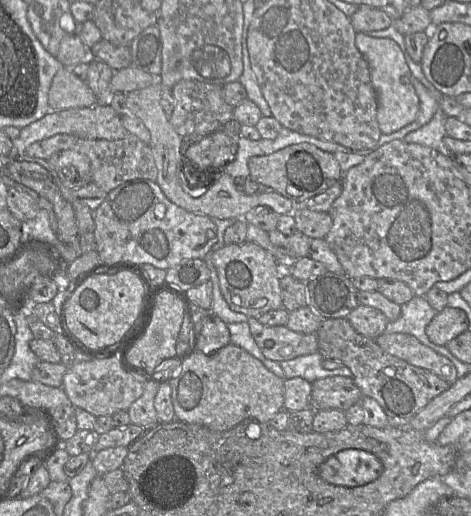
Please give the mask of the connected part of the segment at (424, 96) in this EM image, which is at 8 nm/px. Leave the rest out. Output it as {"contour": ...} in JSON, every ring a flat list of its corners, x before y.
{"contour":[[427,80,421,82,421,85,419,84,419,86,414,87,420,100,420,107,416,119,398,131,391,134,382,134,378,146,392,140,404,139,408,133,415,131,428,123,432,119,435,112,440,109,439,98,446,95,437,91]]}

